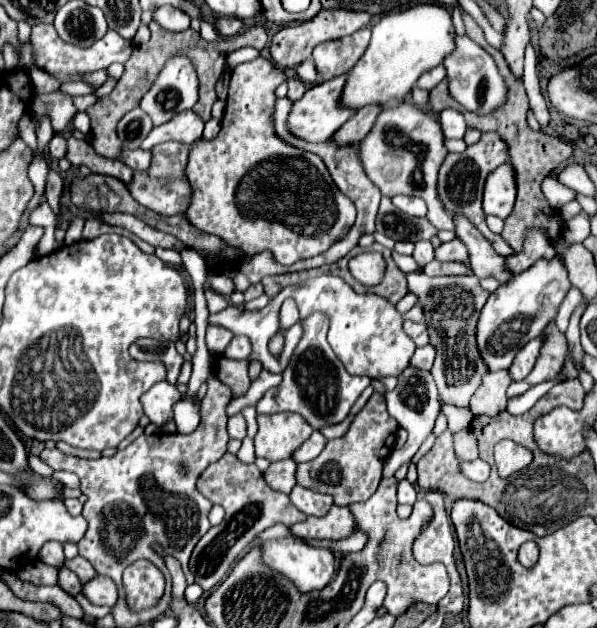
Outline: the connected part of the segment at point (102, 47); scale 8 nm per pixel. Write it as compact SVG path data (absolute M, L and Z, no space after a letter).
M39 23L39 25L33 27L31 43L33 43L33 53L35 53L35 65L39 69L47 71L49 75L57 77L61 83L73 81L73 79L77 79L83 73L93 73L93 71L99 71L99 69L107 69L111 63L127 63L129 57L131 57L131 51L133 51L133 41L123 39L113 29L109 29L89 49L85 49L85 47L73 47L71 43L65 43L63 39L59 39L55 27L47 25L47 23Z

